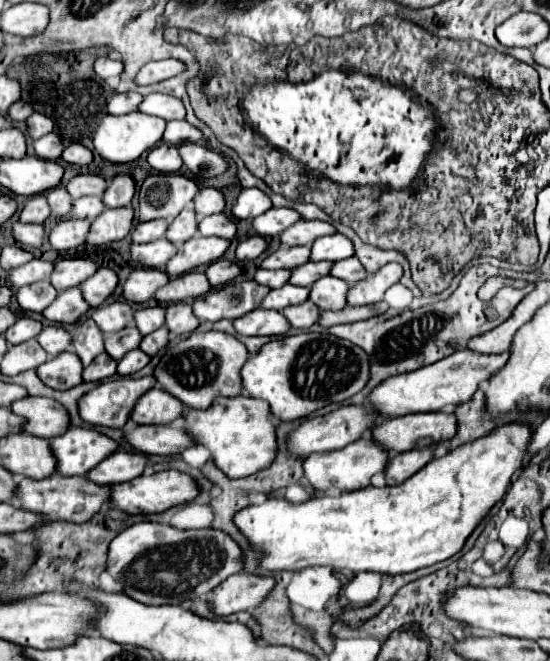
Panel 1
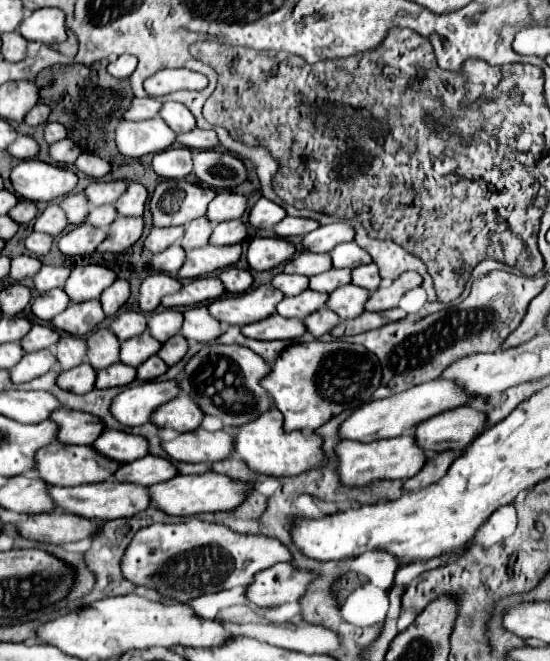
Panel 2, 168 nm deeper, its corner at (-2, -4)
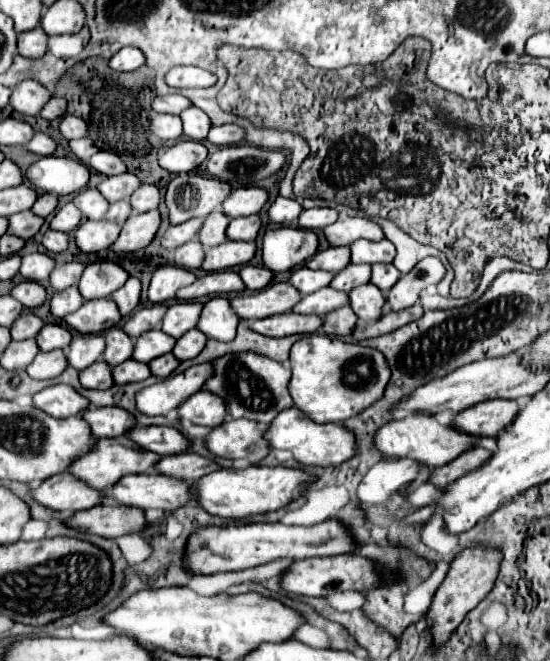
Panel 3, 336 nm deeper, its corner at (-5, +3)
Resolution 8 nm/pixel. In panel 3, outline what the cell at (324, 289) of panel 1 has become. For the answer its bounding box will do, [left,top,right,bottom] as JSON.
[349,282,385,322]

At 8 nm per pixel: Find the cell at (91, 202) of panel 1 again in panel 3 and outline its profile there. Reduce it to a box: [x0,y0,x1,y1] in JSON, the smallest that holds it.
[105,200,131,224]

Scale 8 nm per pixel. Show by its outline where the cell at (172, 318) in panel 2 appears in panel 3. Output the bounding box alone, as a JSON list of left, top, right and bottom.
[161,302,203,338]

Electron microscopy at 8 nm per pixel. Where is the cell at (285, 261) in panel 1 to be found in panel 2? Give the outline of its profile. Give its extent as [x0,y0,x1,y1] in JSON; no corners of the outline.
[284,251,332,277]

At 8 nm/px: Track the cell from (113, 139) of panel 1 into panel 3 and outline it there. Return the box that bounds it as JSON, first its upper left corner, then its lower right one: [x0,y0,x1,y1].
[149,112,183,140]

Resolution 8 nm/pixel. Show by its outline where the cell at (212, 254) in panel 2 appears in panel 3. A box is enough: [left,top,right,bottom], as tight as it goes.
[201,240,255,272]

